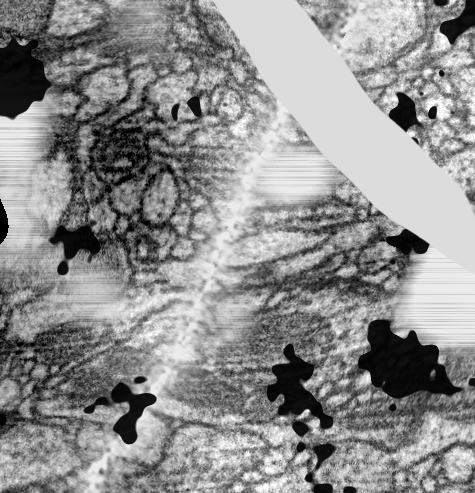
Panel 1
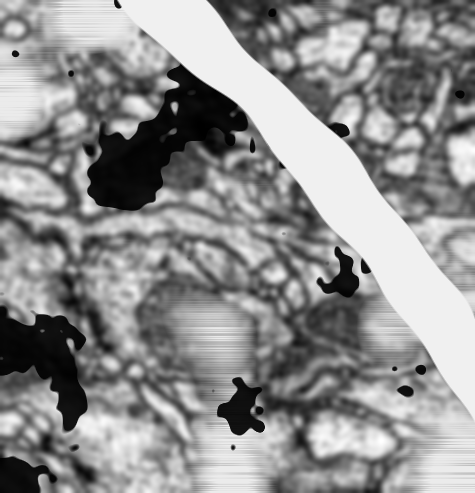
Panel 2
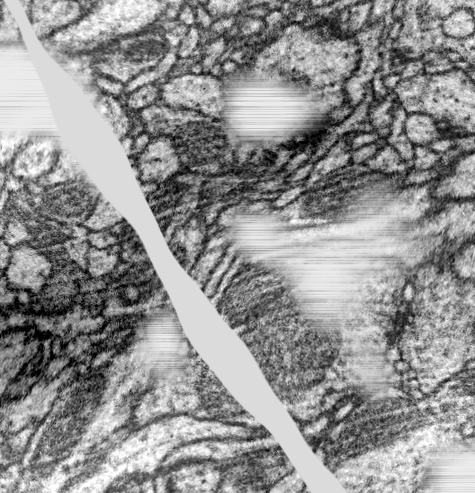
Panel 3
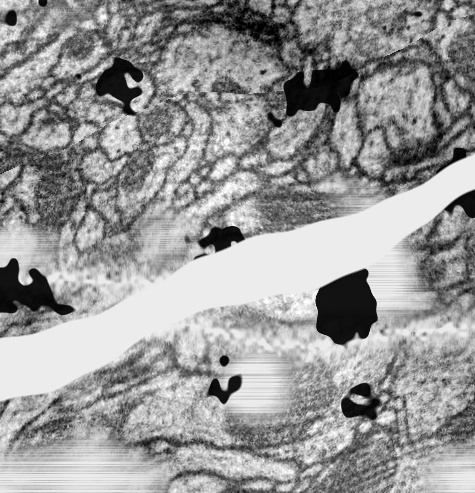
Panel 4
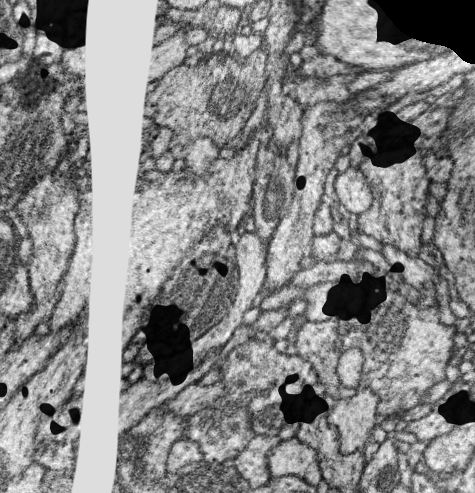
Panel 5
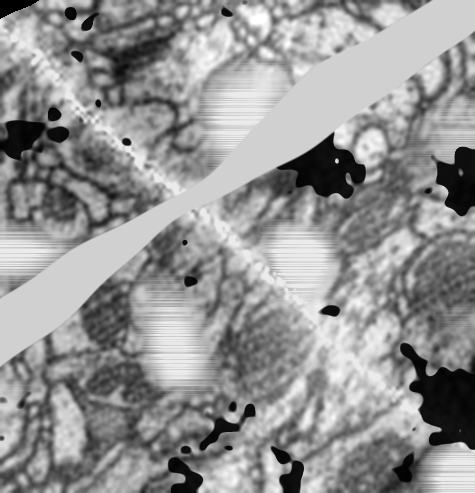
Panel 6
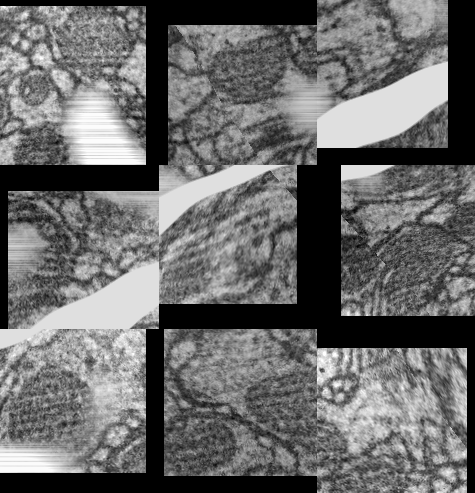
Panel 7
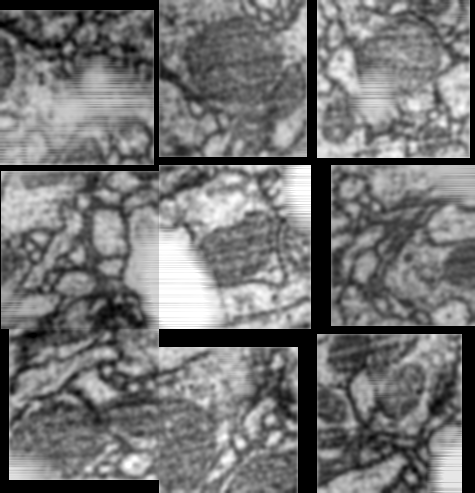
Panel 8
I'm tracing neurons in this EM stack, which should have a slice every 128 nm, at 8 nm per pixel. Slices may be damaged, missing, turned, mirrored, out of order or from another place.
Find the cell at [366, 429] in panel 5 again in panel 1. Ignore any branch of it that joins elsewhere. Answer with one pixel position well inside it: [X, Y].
[174, 95]

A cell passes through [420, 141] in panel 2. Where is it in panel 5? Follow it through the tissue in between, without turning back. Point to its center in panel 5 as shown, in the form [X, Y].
[224, 428]

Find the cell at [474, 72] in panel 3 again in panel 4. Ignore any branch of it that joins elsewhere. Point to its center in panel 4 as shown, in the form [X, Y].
[452, 94]

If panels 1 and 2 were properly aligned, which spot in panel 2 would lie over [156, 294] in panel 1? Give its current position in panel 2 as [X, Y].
[294, 242]

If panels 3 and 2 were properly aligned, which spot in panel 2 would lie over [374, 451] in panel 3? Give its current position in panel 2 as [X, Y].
[138, 437]

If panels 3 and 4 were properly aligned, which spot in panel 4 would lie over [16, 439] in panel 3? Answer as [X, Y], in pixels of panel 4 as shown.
[32, 449]

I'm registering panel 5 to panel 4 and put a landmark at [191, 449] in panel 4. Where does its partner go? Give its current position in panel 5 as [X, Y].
[37, 319]

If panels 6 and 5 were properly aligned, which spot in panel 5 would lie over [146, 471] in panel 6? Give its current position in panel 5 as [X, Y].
[6, 445]

